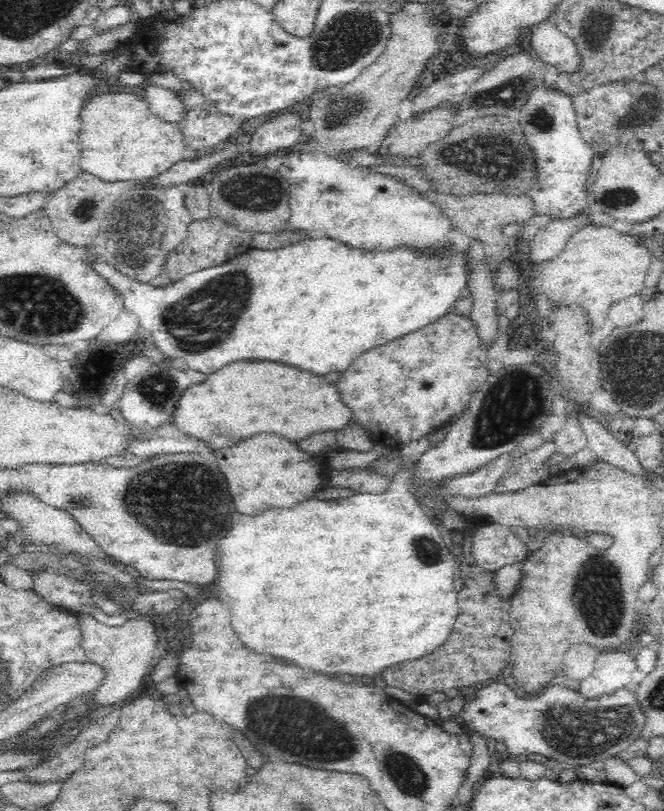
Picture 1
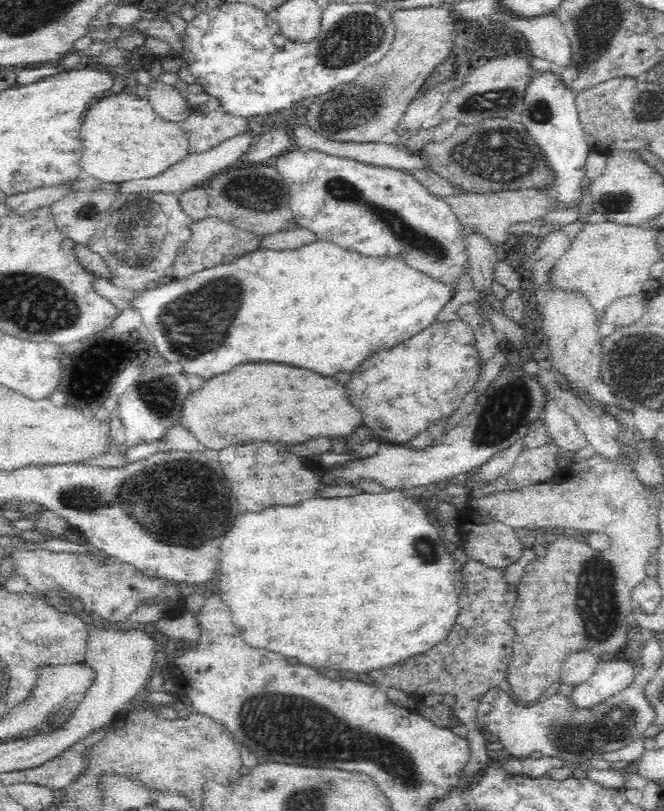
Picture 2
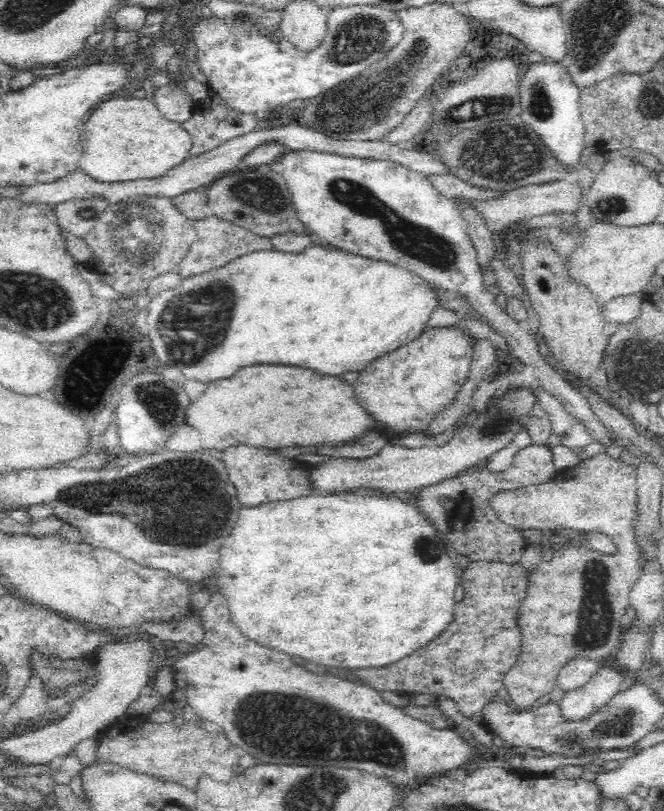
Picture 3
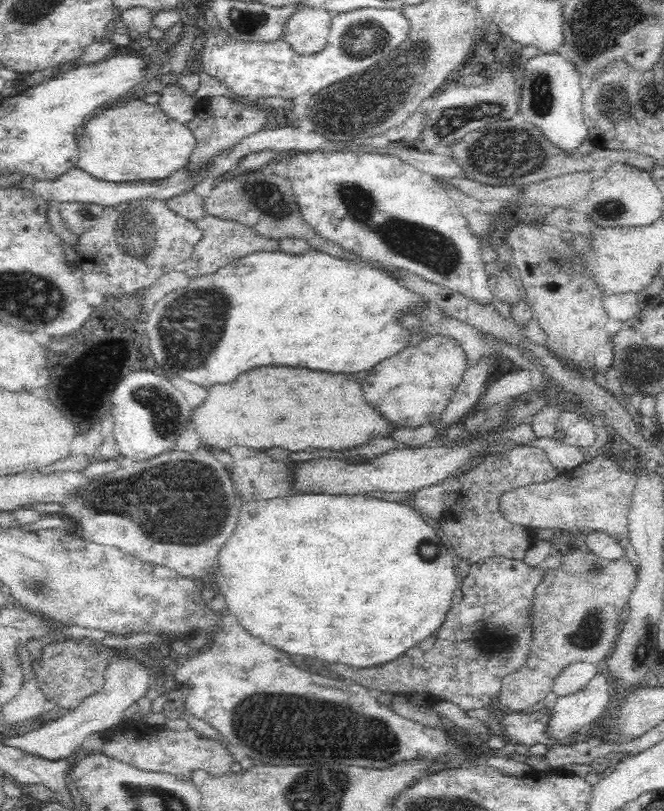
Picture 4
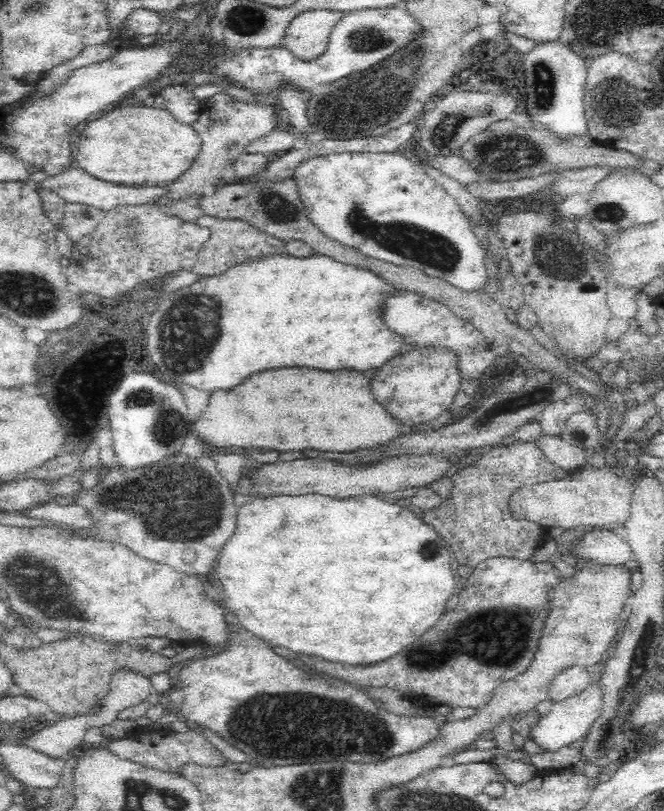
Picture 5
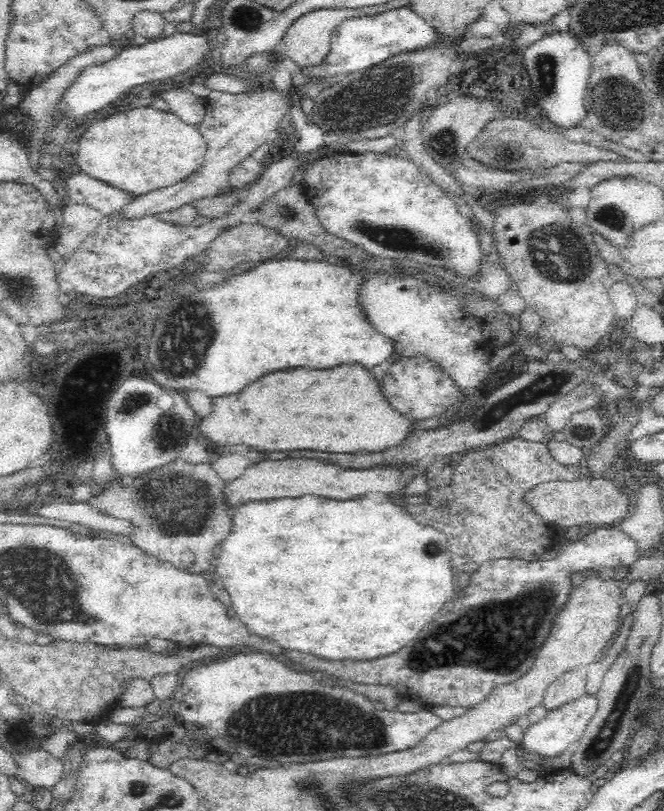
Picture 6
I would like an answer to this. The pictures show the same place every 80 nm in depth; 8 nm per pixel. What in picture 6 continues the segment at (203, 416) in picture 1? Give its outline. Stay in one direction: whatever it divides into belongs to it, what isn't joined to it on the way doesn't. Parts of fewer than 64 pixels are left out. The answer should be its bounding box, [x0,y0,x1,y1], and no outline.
[197,366,412,452]

